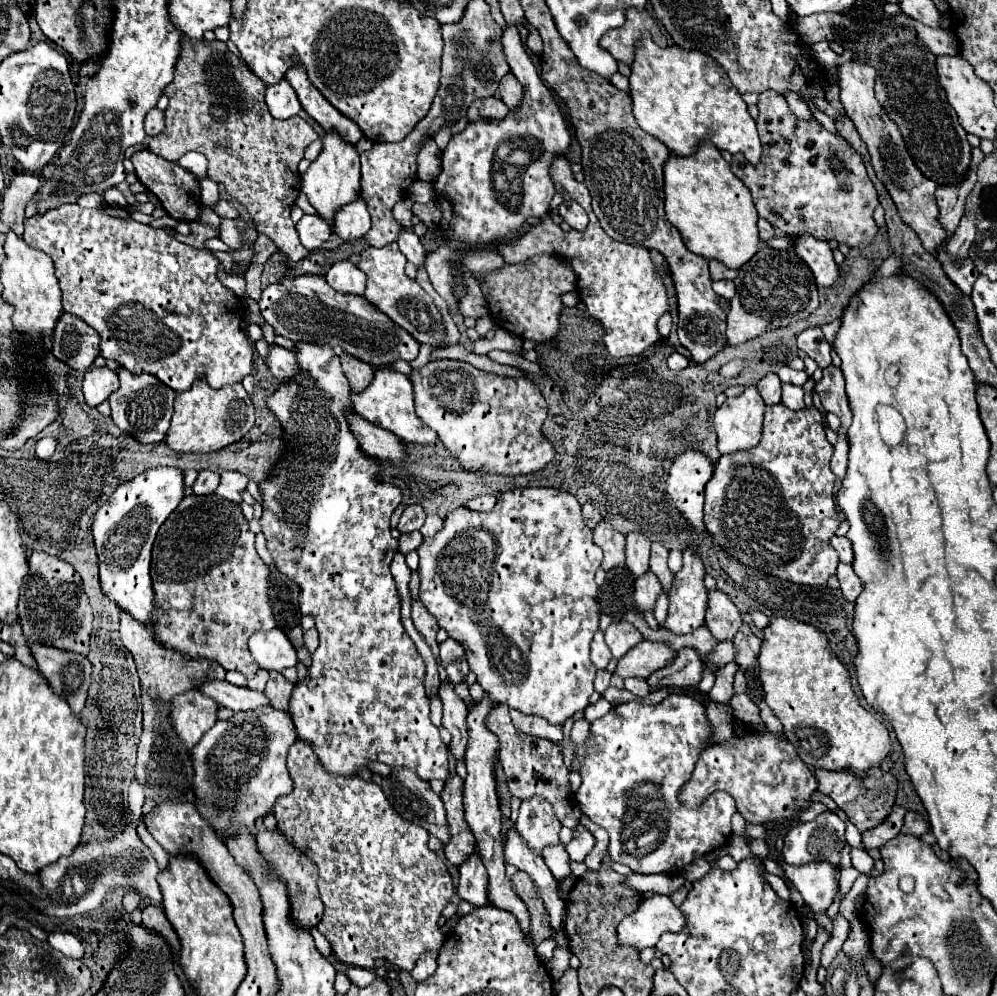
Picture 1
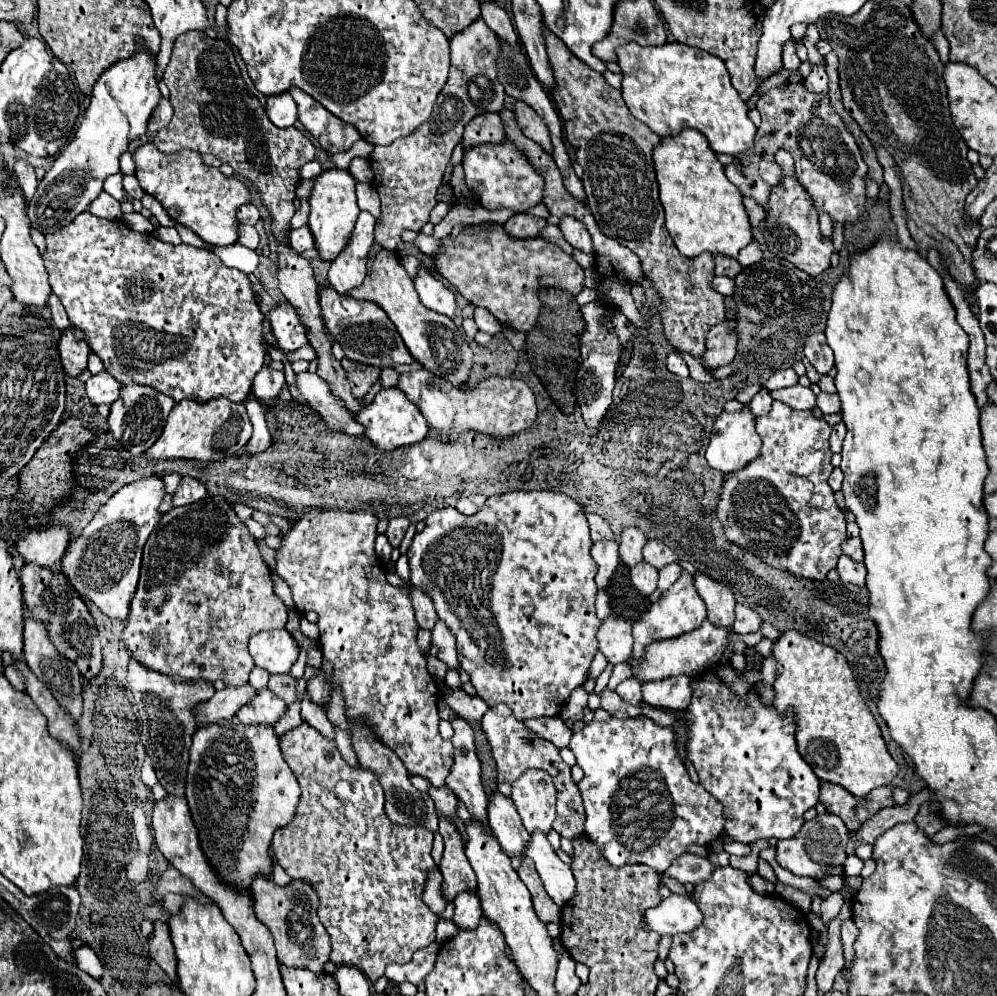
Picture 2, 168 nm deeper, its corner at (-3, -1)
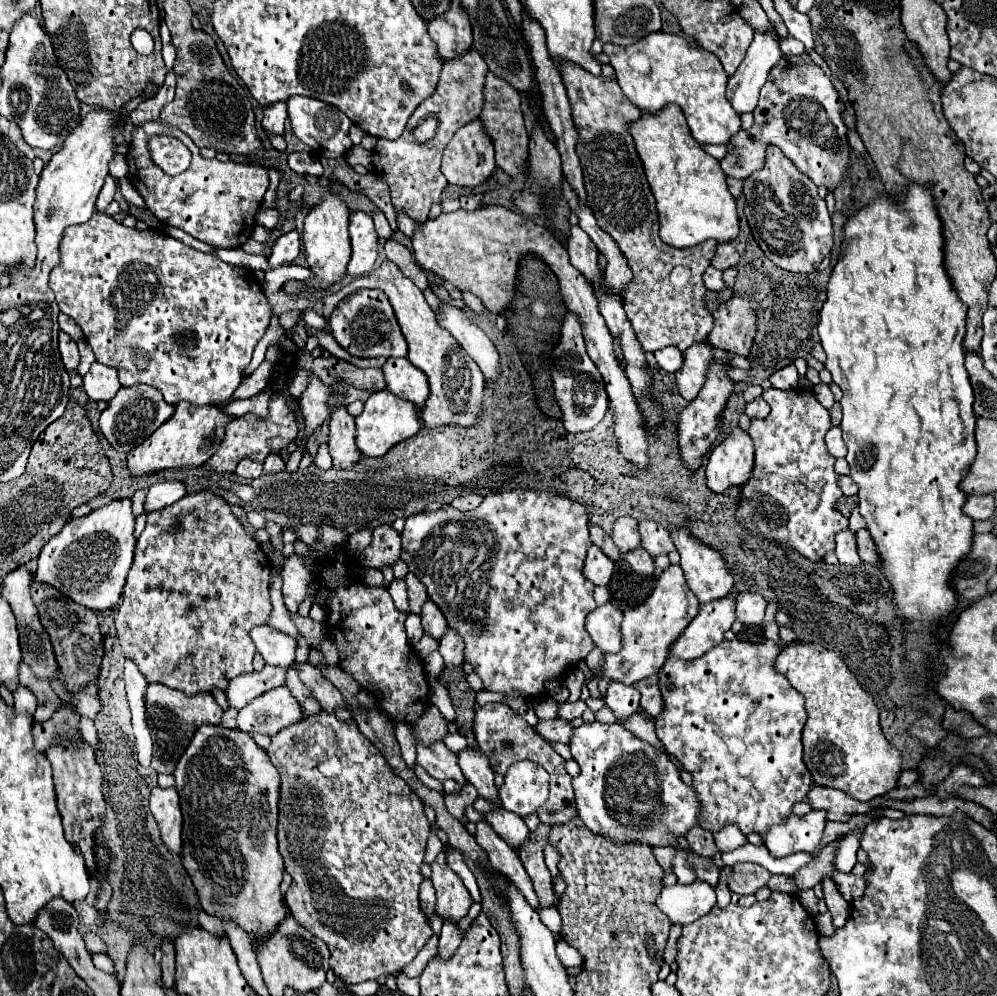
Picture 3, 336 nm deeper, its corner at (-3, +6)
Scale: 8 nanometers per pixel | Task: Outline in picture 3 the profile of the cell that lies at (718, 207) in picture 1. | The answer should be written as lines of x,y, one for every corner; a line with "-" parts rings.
667,104
661,112
645,114
641,112
639,120
629,124
629,134
635,140
635,150
643,162
643,170
649,182
649,188
655,196
657,214
659,214
659,238
665,244
671,244
675,248
689,248
703,240
717,240
717,242
729,242
739,234
739,218
735,210
735,200
727,190
725,174
719,168
719,162
713,156
707,156
703,152
701,144
687,132
685,116
679,106

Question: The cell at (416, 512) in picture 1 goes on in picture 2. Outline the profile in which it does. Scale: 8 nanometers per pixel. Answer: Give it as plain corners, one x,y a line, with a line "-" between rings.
393,517
389,521
389,527
387,527
385,535
389,537
389,543
393,547
399,547
399,543
401,543
401,539
403,539
403,535
405,535
405,531
407,531
409,525
411,525
411,521
407,517

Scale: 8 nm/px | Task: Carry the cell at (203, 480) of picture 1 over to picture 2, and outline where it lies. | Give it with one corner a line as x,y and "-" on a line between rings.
185,477
179,485
179,489
173,493
173,505
179,507
179,505
191,505
195,501
201,501
205,495
207,495
207,487
203,483
199,483
197,479
193,477

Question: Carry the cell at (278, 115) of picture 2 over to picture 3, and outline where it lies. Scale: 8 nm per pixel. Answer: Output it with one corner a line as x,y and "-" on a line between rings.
273,104
265,108
265,116
261,120
261,128
267,136
283,136
283,126
287,120
287,104

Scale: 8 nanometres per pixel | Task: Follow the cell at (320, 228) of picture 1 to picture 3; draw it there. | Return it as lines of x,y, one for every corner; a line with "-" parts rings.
295,230
283,234
281,238
277,238
273,250
271,250
271,256
267,258
269,260
269,266
277,268
277,266
283,266
283,264
291,264
301,252
301,238

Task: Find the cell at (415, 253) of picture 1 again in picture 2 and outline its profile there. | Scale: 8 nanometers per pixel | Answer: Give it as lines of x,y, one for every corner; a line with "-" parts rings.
419,263
415,289
425,307
439,311
447,317
455,317
455,295
435,277
435,273
425,263

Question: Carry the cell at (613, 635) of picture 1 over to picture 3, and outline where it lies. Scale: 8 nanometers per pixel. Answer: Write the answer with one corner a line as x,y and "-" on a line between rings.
613,604
597,606
585,618
585,630
601,652
619,652
623,614

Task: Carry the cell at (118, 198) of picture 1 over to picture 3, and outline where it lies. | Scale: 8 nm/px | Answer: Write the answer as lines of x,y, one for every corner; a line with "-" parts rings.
115,154
113,160
109,162
109,174
113,178
123,178
127,176
127,160
123,154

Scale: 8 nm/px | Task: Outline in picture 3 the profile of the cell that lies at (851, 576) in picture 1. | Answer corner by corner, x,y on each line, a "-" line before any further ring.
845,528
841,530
837,536
835,536
835,552
837,552
837,558
841,564
849,564
849,566
855,566
855,564
861,564
861,558
857,554
857,542
855,542
855,532

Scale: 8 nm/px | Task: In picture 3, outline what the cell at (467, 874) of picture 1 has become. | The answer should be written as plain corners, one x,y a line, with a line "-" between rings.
443,924
441,936
439,936
439,944
437,944
437,956
441,960
449,960
457,946
461,944
461,936
459,936
459,926
457,924

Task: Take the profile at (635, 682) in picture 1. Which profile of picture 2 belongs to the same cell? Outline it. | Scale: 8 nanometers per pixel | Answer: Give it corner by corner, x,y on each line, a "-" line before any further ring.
635,677
619,683
617,689
615,689
615,693
617,693
621,699
625,699
627,703
631,703
631,705
639,705
639,703
643,701
643,699
641,699
641,683
639,683

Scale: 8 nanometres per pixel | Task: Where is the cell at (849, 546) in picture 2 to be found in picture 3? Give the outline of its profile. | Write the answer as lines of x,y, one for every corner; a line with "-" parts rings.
859,530
857,532
857,548
859,548
859,556
861,556
863,562
869,562
869,564
879,562
879,554
877,554
875,542
873,542
873,538
871,538
871,534
867,530

